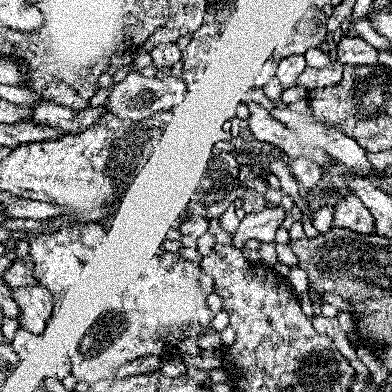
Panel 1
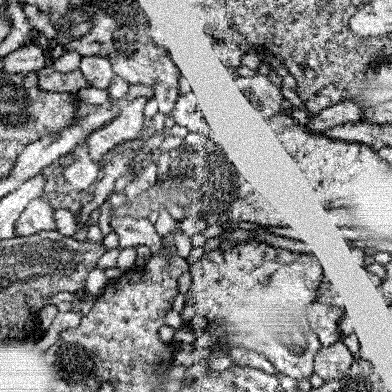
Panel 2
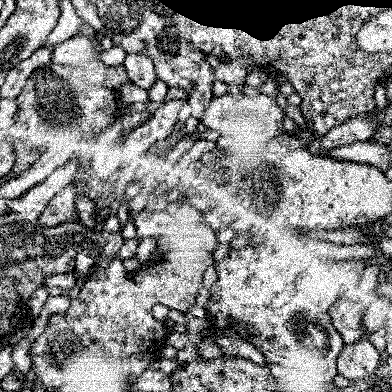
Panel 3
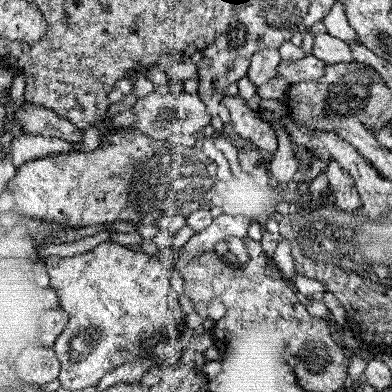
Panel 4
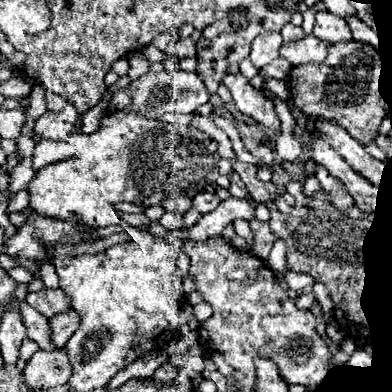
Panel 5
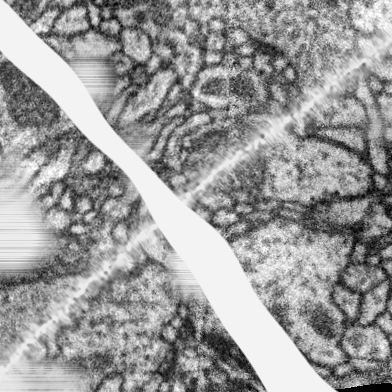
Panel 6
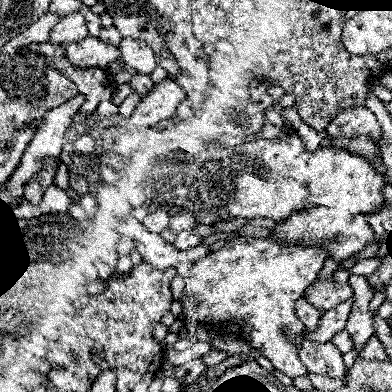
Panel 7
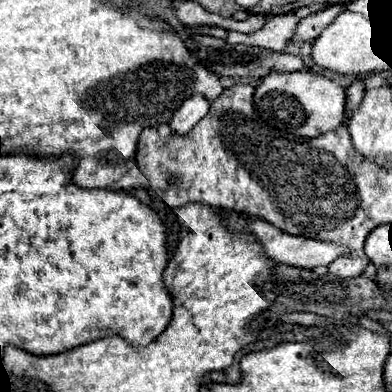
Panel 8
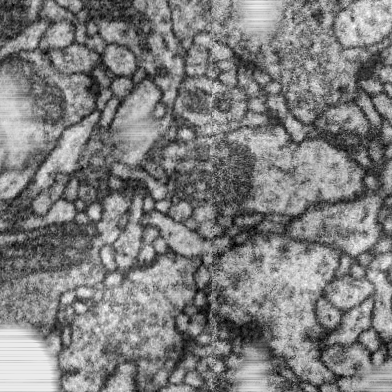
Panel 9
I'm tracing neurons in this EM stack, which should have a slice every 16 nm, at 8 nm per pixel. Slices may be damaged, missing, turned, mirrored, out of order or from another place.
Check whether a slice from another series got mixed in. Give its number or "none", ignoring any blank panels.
8

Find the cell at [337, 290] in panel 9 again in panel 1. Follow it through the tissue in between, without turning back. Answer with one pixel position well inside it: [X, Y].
[21, 273]

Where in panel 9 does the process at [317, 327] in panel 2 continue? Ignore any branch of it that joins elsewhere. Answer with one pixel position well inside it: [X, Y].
[329, 317]

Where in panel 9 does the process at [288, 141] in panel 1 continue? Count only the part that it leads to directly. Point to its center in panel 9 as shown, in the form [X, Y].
[139, 104]

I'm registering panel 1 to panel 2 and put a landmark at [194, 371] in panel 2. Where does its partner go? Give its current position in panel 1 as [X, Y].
[200, 376]

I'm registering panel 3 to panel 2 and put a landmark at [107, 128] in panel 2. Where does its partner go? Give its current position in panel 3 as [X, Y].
[143, 130]

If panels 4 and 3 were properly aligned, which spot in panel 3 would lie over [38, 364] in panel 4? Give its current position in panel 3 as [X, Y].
[358, 361]

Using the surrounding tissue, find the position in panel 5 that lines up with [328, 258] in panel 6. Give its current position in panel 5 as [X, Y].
[82, 282]

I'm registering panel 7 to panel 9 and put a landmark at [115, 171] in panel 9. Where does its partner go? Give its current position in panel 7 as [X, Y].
[105, 158]

